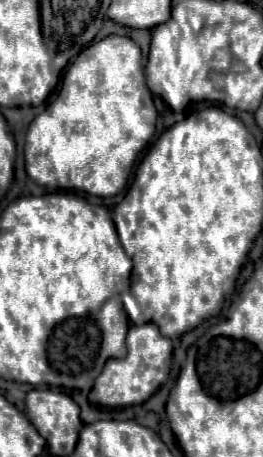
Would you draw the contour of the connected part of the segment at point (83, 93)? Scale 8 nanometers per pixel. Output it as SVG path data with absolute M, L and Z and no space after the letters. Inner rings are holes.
M107 36L75 58L63 76L57 100L29 124L27 174L45 188L115 196L127 186L137 156L151 142L155 120L157 110L145 84L139 46L125 36Z

